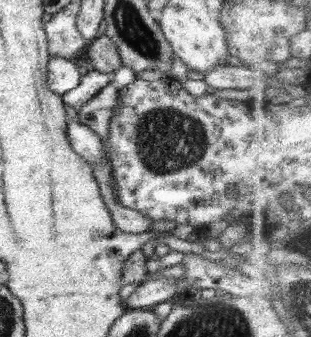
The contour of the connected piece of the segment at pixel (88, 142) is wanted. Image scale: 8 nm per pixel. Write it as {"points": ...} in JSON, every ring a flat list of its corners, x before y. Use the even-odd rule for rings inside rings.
{"points":[[69,120,67,139,69,139,73,150,87,162,92,165,105,162,105,151,103,151,101,137,77,120]]}

